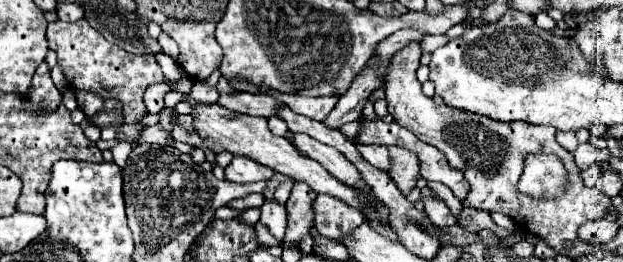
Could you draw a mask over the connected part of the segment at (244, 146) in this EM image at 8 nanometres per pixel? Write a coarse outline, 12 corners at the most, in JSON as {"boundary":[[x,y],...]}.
{"boundary":[[190,95],[194,129],[214,155],[230,151],[364,211],[340,183],[266,117],[238,115]]}

